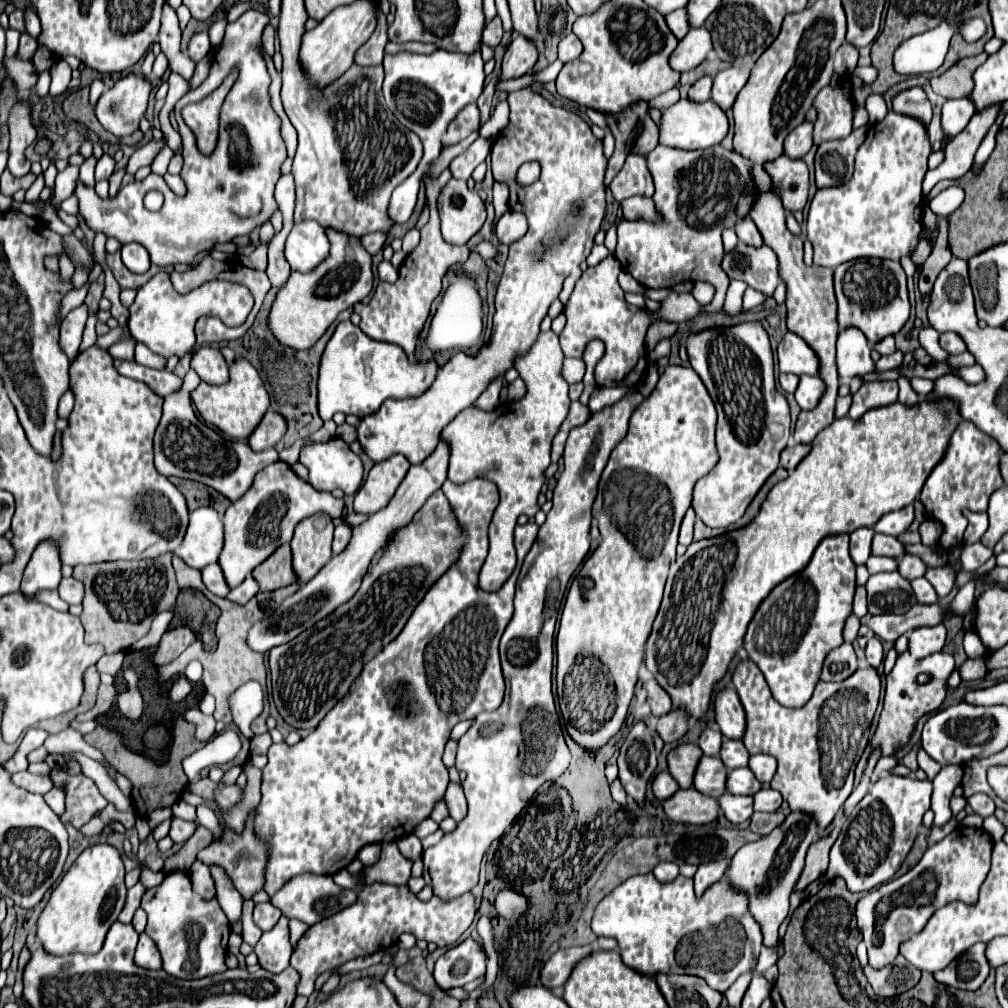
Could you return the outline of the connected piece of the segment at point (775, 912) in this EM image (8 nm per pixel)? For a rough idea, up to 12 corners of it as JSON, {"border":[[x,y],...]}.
{"border":[[754,812],[762,838],[726,880],[748,892],[764,946],[778,944],[788,896],[818,838],[806,812]]}

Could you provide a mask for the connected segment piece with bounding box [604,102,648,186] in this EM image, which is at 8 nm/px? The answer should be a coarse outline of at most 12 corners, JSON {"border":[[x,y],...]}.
{"border":[[648,104],[604,114],[616,150],[608,160],[606,186],[620,172],[628,146],[646,118]]}

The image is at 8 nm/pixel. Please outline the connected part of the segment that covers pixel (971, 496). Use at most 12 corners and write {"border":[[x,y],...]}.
{"border":[[962,420],[920,494],[962,544],[964,510],[986,508],[1004,484],[1000,444]]}

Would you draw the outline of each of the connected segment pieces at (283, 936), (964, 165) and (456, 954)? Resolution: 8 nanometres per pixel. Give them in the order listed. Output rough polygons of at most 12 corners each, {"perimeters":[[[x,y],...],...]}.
{"perimeters":[[[288,918],[262,934],[260,966],[280,974],[292,956]],[[1000,104],[970,118],[944,146],[944,162],[926,172],[924,197],[944,178],[960,178],[972,168],[982,138]],[[472,938],[442,954],[434,980],[444,992],[486,974]]]}

